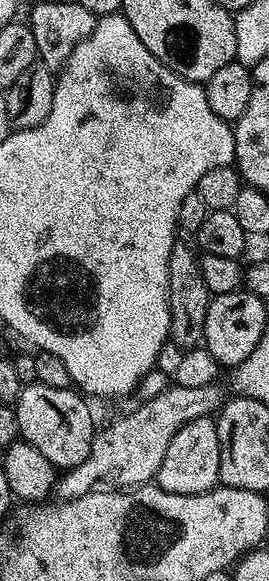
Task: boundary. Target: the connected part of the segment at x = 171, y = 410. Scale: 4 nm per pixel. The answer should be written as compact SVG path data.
M213 381L201 388L185 388L176 384L169 384L165 391L159 396L142 401L130 414L114 420L113 424L101 429L94 435L91 452L82 464L70 467L59 479L55 486L56 495L63 500L78 498L81 495L89 494L99 485L111 487L122 492L130 488L136 488L152 483L156 479L159 468L163 464L163 456L167 456L167 447L183 424L187 424L196 418L207 418L216 415L227 401L227 393L220 386L220 381Z

